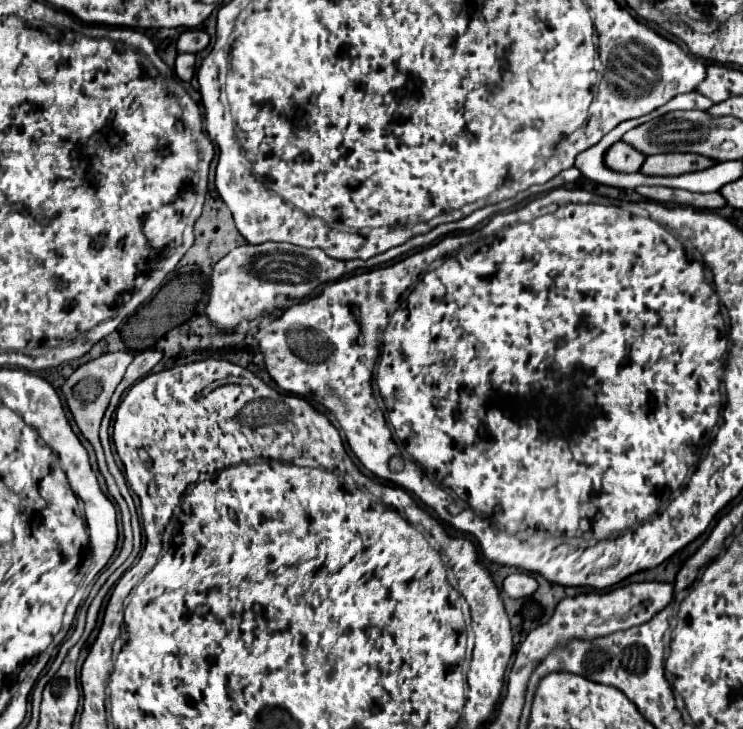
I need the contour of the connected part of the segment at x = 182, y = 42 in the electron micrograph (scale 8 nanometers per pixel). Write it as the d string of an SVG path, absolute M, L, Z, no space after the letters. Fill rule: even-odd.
M184 30L176 42L178 54L196 54L208 46L210 38L204 30Z

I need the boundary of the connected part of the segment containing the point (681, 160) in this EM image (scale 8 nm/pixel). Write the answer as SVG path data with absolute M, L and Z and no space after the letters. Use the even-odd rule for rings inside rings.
M658 154L658 156L648 156L640 172L650 176L676 176L694 170L704 170L712 164L716 162L698 154Z

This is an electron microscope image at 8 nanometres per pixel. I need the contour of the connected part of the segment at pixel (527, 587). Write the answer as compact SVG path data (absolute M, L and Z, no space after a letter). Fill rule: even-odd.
M514 572L514 574L504 578L504 586L502 588L510 598L528 598L538 588L538 582L536 582L536 578L532 574Z

